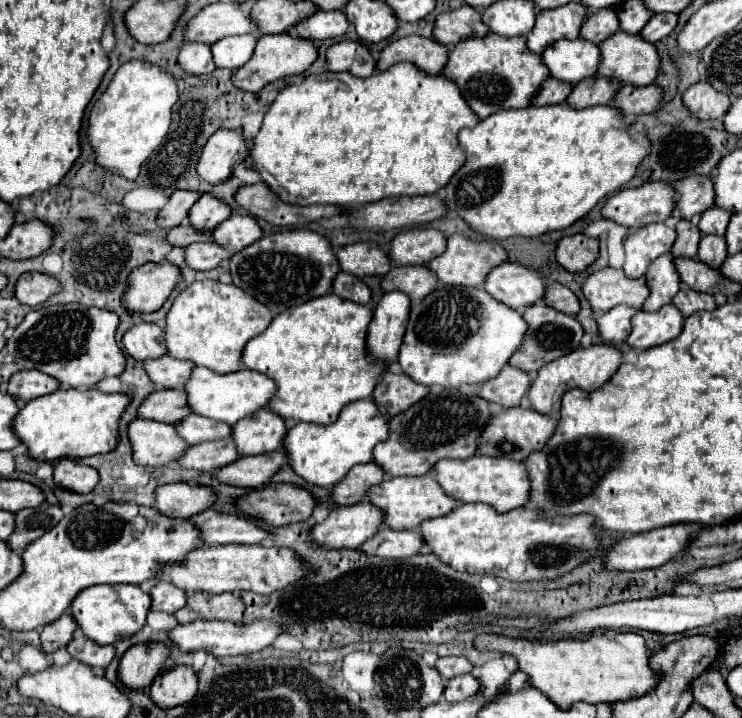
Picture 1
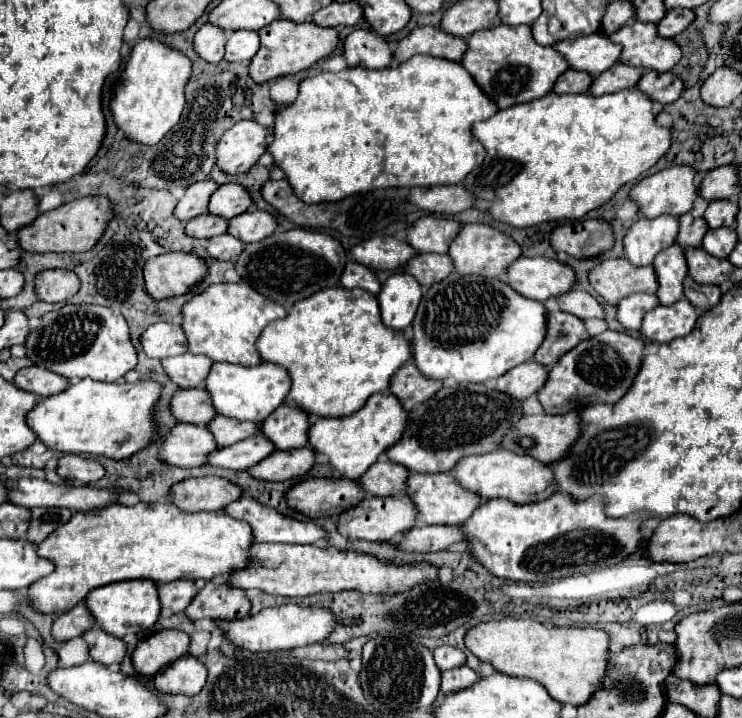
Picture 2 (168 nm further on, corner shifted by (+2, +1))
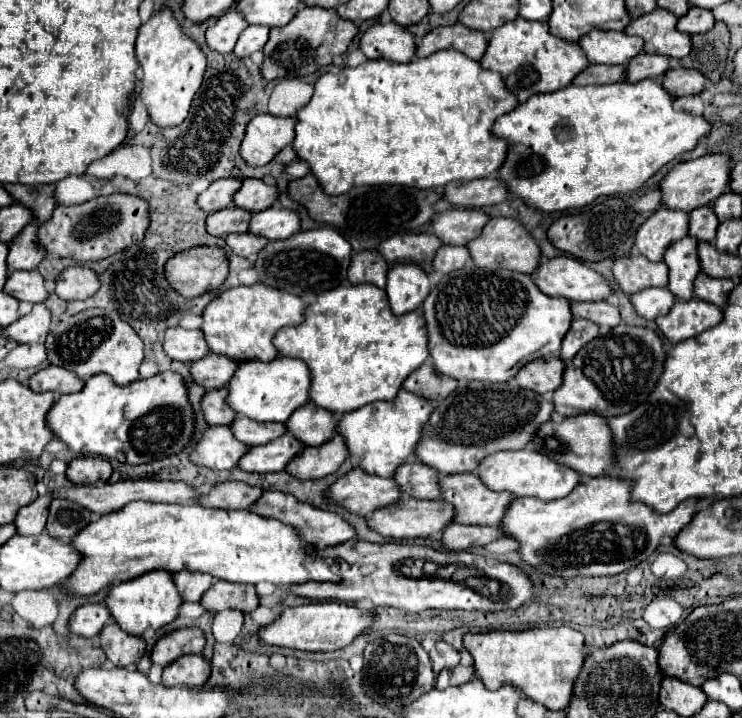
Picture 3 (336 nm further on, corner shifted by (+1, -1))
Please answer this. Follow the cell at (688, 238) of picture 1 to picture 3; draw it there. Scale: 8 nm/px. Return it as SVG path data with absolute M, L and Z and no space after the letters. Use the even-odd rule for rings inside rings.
M702 206L690 212L688 236L696 238L698 242L712 242L716 228L718 228L718 218L714 216L710 206Z

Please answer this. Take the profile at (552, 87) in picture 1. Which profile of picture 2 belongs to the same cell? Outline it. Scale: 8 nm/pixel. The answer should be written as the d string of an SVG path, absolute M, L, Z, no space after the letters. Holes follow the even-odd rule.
M567 70L565 74L559 76L557 84L553 86L553 92L557 94L581 94L591 88L593 76L585 74L581 70Z

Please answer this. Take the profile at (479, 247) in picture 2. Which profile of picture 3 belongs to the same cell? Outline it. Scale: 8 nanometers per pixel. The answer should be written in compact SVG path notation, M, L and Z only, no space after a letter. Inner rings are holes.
M492 218L484 226L482 234L478 238L470 240L466 244L466 248L470 252L474 266L476 268L488 268L488 270L506 268L512 272L530 274L538 266L538 258L540 258L540 248L534 242L534 238L524 230L524 226L518 220L512 220L512 218Z

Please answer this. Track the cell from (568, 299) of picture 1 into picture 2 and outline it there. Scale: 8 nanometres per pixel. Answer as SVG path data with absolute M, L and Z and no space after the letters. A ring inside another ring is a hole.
M573 288L565 294L561 294L557 298L557 304L563 312L569 312L581 320L587 320L587 318L599 318L599 320L605 320L605 312L603 312L603 306L591 296L587 294L585 290L579 290L579 288Z

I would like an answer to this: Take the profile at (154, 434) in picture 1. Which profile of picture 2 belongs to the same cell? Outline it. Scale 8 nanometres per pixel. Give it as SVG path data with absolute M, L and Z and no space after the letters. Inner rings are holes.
M179 424L171 430L167 440L161 446L161 460L173 466L203 466L207 464L207 456L215 452L219 446L209 432L207 426L199 424Z

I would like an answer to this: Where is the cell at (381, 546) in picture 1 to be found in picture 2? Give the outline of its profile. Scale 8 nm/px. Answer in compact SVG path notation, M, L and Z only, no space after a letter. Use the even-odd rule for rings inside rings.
M415 526L399 542L399 548L407 552L439 552L463 540L465 532L459 526Z

